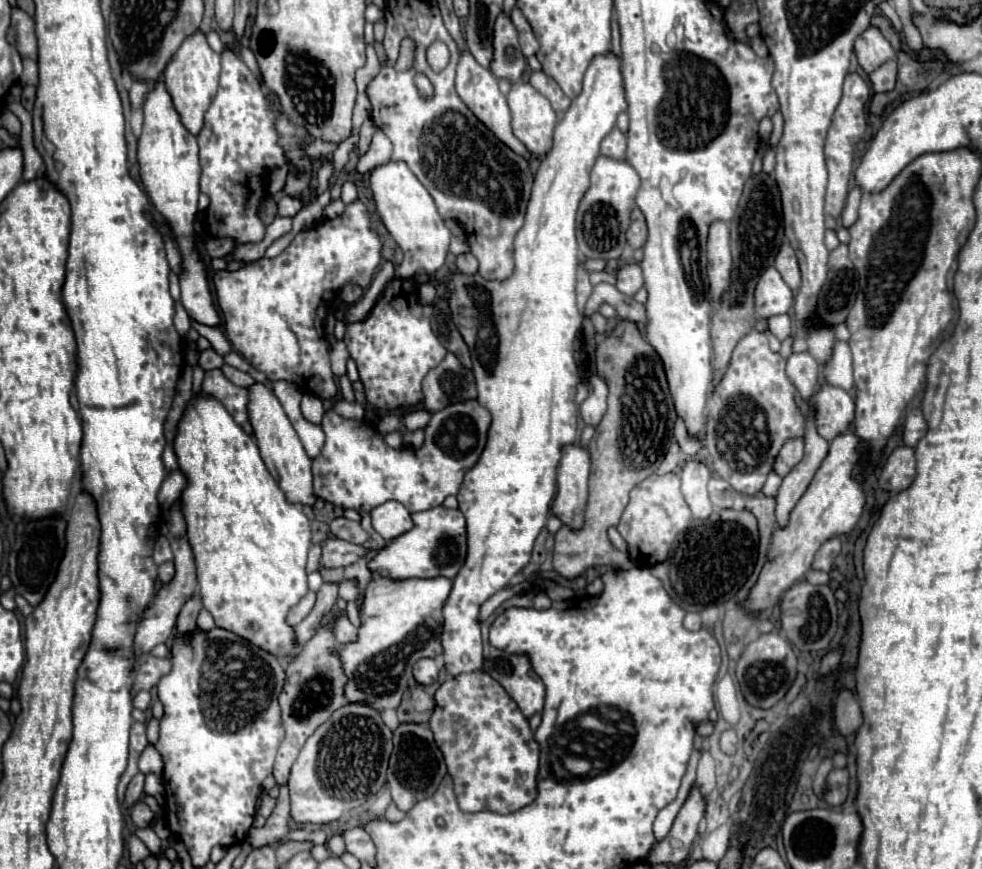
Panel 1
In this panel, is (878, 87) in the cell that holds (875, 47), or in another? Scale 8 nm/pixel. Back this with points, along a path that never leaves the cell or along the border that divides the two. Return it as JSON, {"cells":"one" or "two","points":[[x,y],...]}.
{"cells":"two","points":[[866,75],[871,74],[875,69],[878,69],[881,65],[883,65],[883,63],[886,63],[891,59],[896,60]]}

